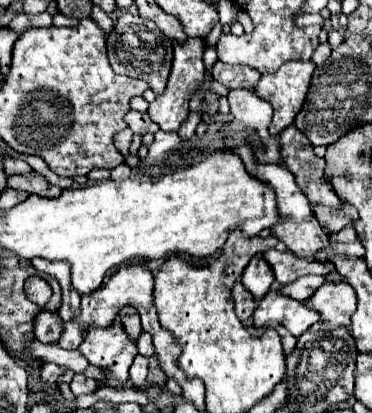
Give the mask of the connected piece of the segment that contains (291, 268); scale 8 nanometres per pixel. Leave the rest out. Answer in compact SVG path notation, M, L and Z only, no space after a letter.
M268 249L264 253L264 259L270 263L274 277L280 285L286 285L302 275L328 275L330 271L334 271L334 263L332 261L308 261L308 259L300 259L290 251L280 253L278 249Z

